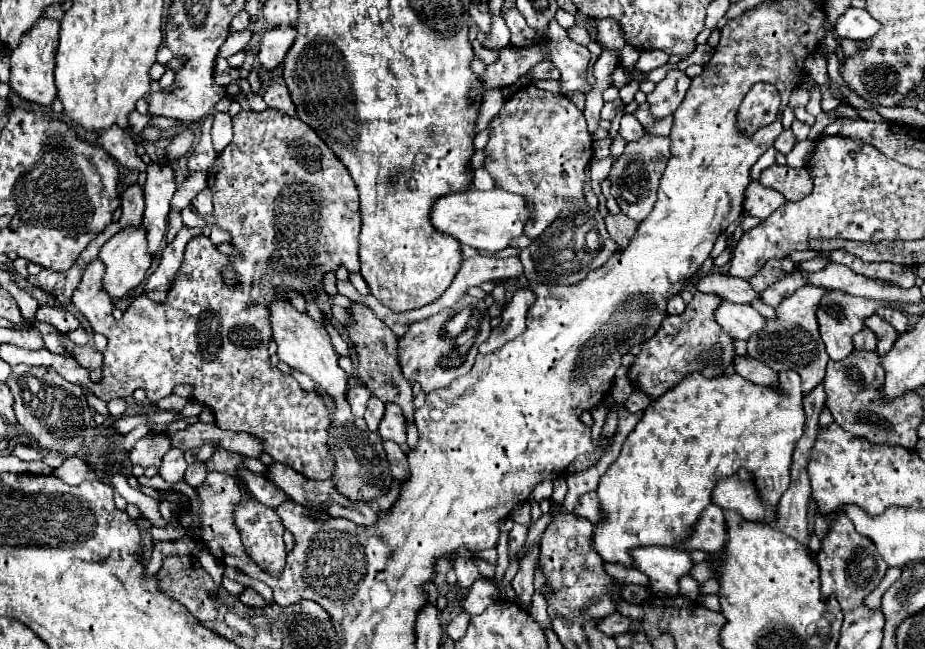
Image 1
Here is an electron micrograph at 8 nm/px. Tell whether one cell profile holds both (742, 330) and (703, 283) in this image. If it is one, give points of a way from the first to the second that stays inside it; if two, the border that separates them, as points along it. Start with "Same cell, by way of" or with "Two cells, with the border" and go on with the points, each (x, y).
Two cells, with the border (721, 301), (730, 301), (733, 303), (740, 304), (750, 303)

